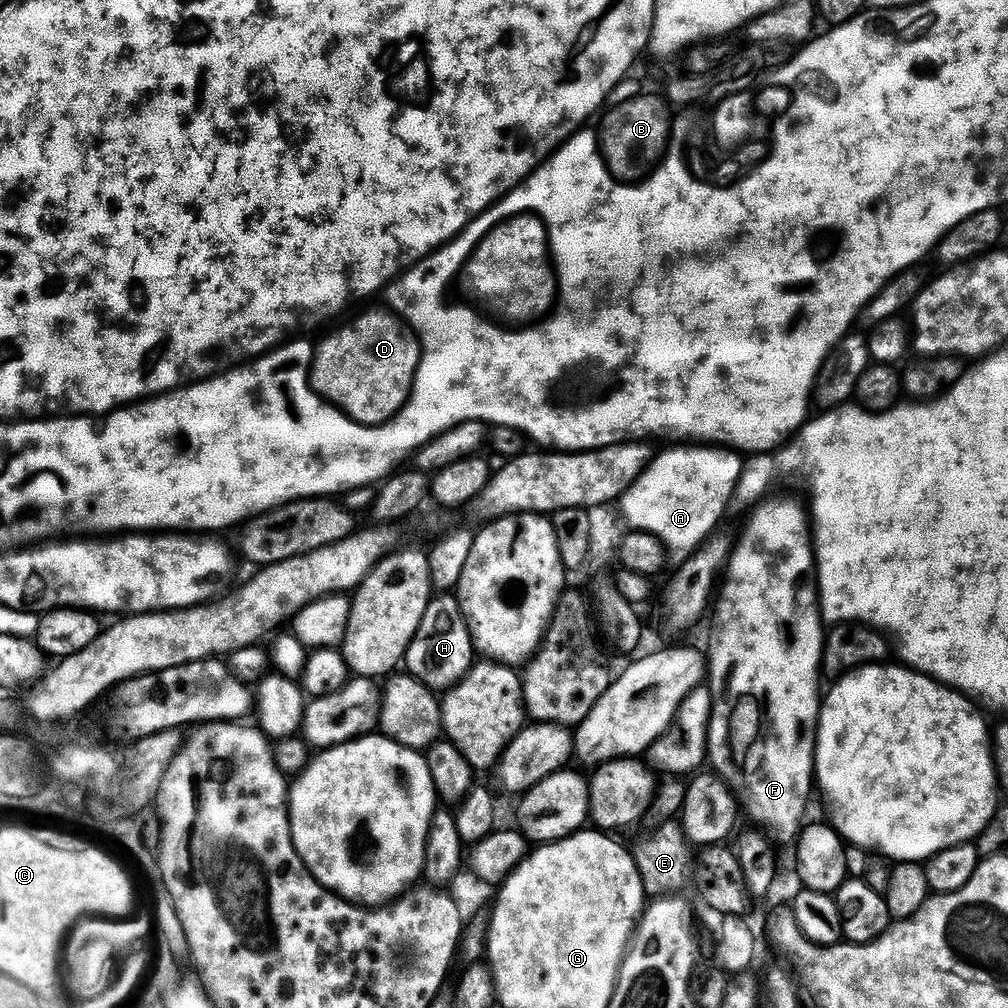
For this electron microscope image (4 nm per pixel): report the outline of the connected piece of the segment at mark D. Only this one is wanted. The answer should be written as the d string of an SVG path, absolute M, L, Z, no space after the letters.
M368 312L357 318L353 324L337 330L333 336L328 336L315 349L312 369L309 372L311 389L327 404L336 404L336 412L342 414L352 426L366 426L370 430L389 428L402 416L402 406L408 404L412 397L412 387L416 385L416 375L420 369L422 349L420 338L405 321L395 312Z

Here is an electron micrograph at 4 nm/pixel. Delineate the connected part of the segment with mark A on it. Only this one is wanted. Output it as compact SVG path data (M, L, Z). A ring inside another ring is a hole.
M724 446L688 447L692 448L672 448L669 452L661 451L622 497L623 519L628 519L633 524L631 526L633 529L657 536L672 550L675 548L698 549L713 535L717 529L716 523L728 512L728 503L745 466L745 461L739 451L729 450Z

